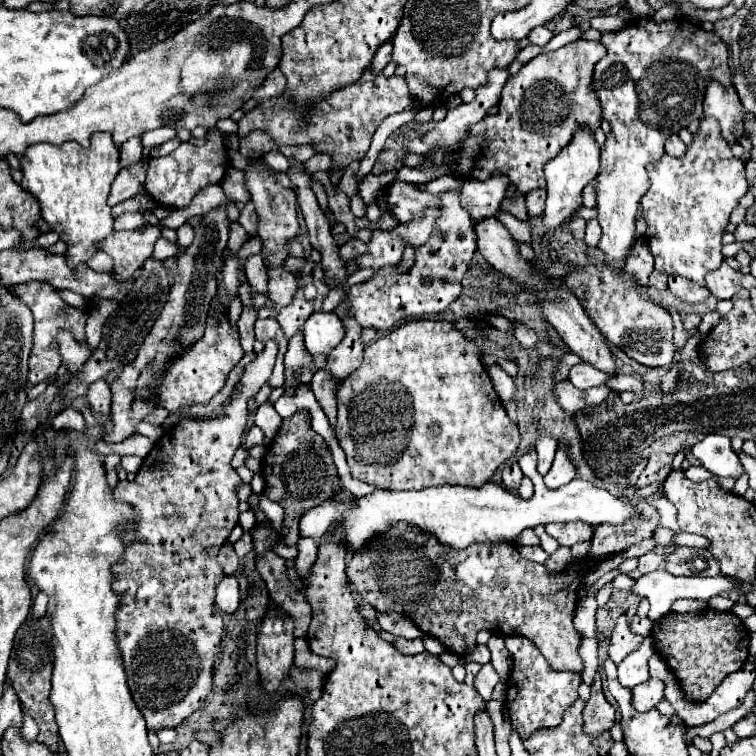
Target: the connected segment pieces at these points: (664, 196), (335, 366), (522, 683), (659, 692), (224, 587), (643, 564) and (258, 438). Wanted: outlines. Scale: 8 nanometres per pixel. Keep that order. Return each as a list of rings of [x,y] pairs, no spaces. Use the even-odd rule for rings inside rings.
[[[704,117],[698,133],[694,133],[692,143],[686,147],[686,155],[670,157],[664,153],[656,163],[648,165],[648,175],[652,185],[648,193],[642,197],[642,217],[648,225],[644,237],[650,247],[650,253],[656,259],[654,267],[666,275],[678,273],[698,285],[704,285],[704,275],[718,269],[724,261],[720,249],[728,217],[732,209],[738,205],[738,199],[748,191],[744,161],[732,155],[730,145],[722,139],[718,123],[714,123],[714,119],[710,117]]]
[[[346,317],[342,321],[346,327],[346,335],[340,341],[340,345],[330,351],[328,363],[324,367],[324,371],[332,371],[332,375],[336,375],[340,379],[340,383],[356,367],[360,367],[360,363],[364,359],[364,343],[360,339],[362,327],[358,327],[358,323],[354,323],[354,319],[350,319],[350,317]]]
[[[508,635],[506,647],[514,659],[514,669],[508,679],[508,699],[506,709],[512,723],[512,729],[518,731],[518,735],[528,739],[534,731],[544,727],[558,727],[562,723],[562,715],[570,703],[578,699],[578,685],[582,683],[580,673],[570,671],[554,671],[544,655],[538,651],[538,647],[520,635]]]
[[[648,679],[646,683],[634,687],[632,705],[638,713],[646,713],[654,709],[662,697],[664,697],[664,683],[660,679]]]
[[[234,575],[222,577],[220,585],[216,587],[214,603],[226,615],[232,615],[238,609],[238,605],[240,605],[240,585],[238,585],[238,579]]]
[[[658,545],[654,551],[650,551],[650,553],[642,555],[642,557],[640,557],[640,563],[638,563],[640,573],[650,573],[650,571],[658,569],[658,567],[664,563],[665,549],[666,547]]]
[[[254,425],[254,427],[250,427],[250,429],[248,429],[248,433],[246,433],[246,439],[244,439],[244,445],[242,445],[242,447],[252,449],[254,445],[260,445],[260,443],[262,443],[262,439],[264,439],[264,433]]]

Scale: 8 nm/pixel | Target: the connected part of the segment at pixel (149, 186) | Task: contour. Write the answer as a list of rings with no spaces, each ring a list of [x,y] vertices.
[[[214,127],[206,133],[204,145],[182,143],[174,153],[166,157],[156,157],[156,159],[150,157],[144,189],[156,203],[164,207],[182,209],[192,201],[192,197],[200,189],[212,183],[220,183],[226,171],[228,171],[228,159],[226,159],[226,147],[224,147],[224,133]]]

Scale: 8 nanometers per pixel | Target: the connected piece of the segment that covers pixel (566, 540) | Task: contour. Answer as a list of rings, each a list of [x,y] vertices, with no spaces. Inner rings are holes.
[[[574,521],[574,523],[548,523],[548,525],[544,525],[544,529],[546,529],[546,533],[550,537],[554,537],[560,545],[566,545],[566,547],[572,547],[576,543],[592,539],[592,527],[582,523],[582,521]]]

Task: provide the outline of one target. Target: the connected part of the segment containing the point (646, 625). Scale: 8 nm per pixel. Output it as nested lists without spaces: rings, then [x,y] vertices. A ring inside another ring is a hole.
[[[636,615],[636,617],[634,617],[634,621],[632,621],[632,625],[630,625],[630,629],[632,629],[634,633],[648,635],[648,633],[650,633],[650,629],[652,629],[652,621],[650,621],[650,619],[640,619],[640,617]]]

